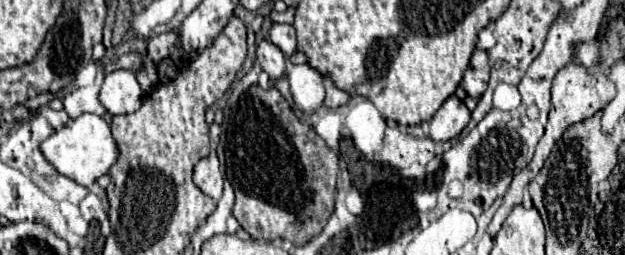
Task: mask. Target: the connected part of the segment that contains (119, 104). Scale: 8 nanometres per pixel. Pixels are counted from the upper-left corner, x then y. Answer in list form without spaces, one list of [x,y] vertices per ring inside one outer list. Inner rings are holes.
[[[114,71],[104,77],[102,89],[100,89],[100,103],[110,111],[110,115],[126,115],[134,113],[142,105],[144,91],[140,89],[136,81],[136,73],[132,71]]]

